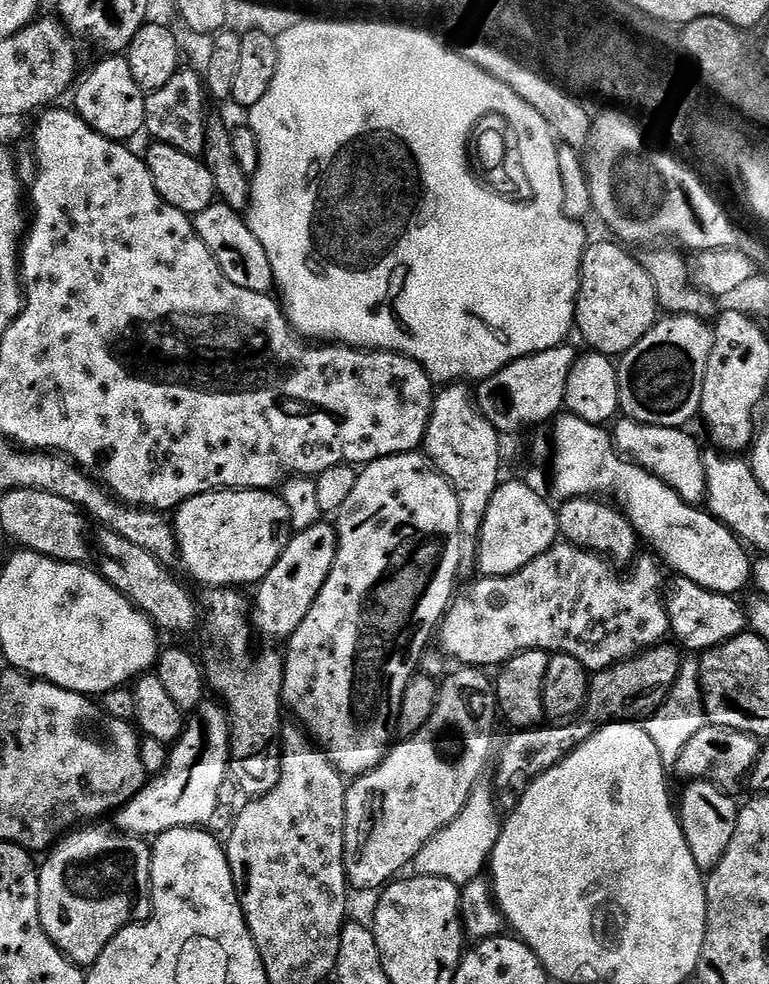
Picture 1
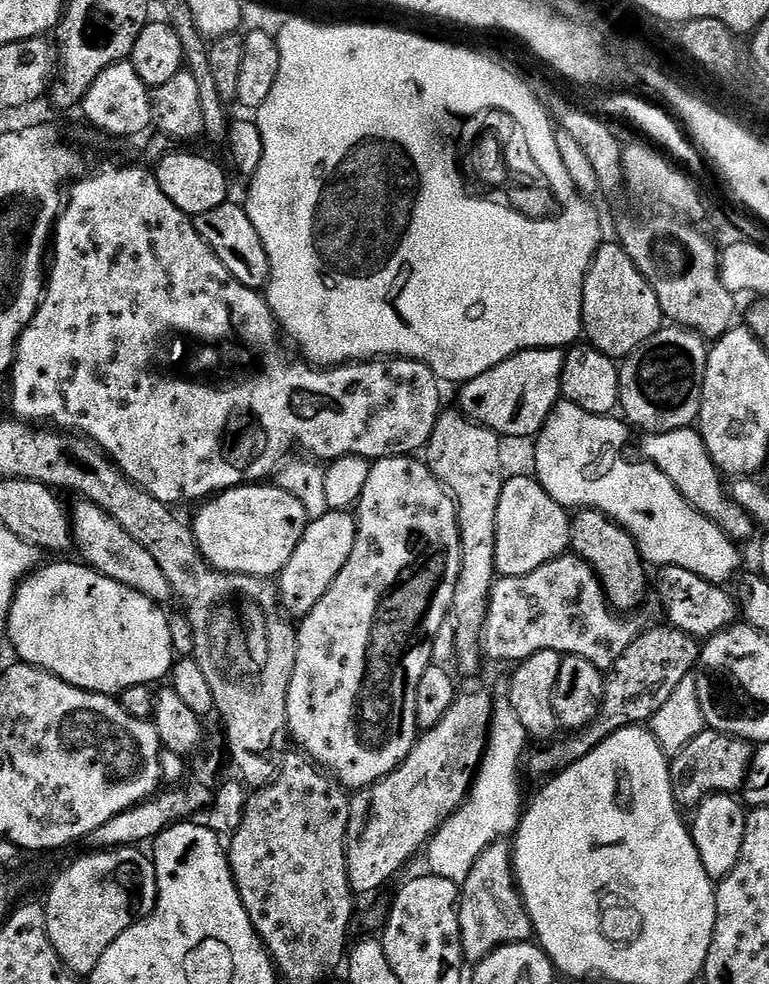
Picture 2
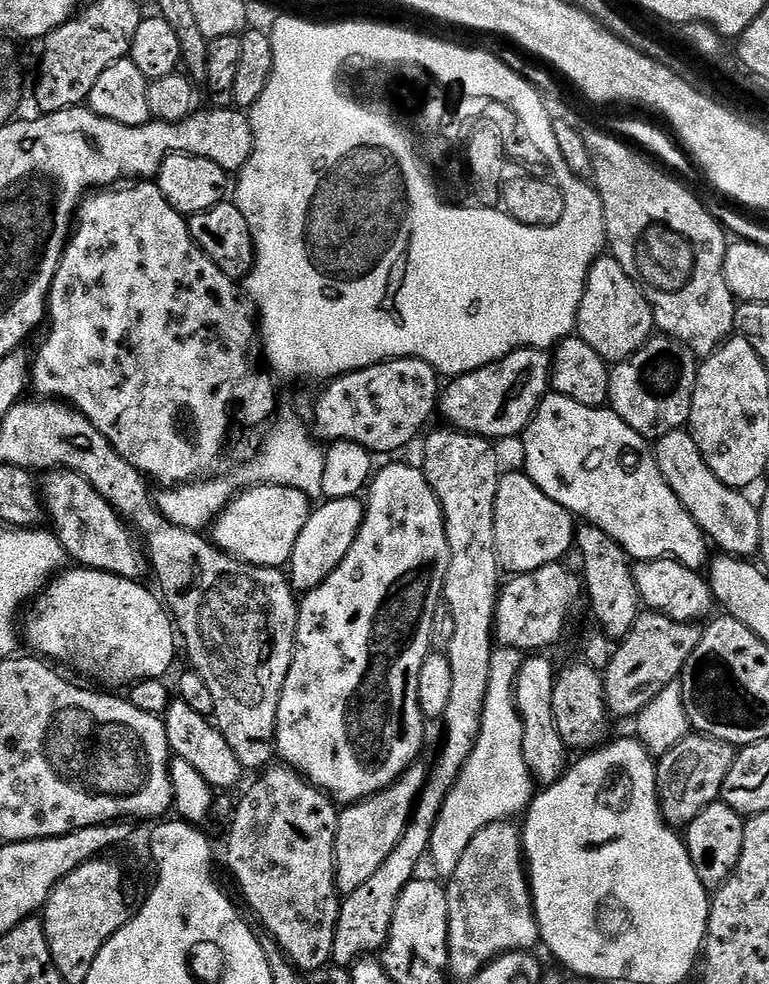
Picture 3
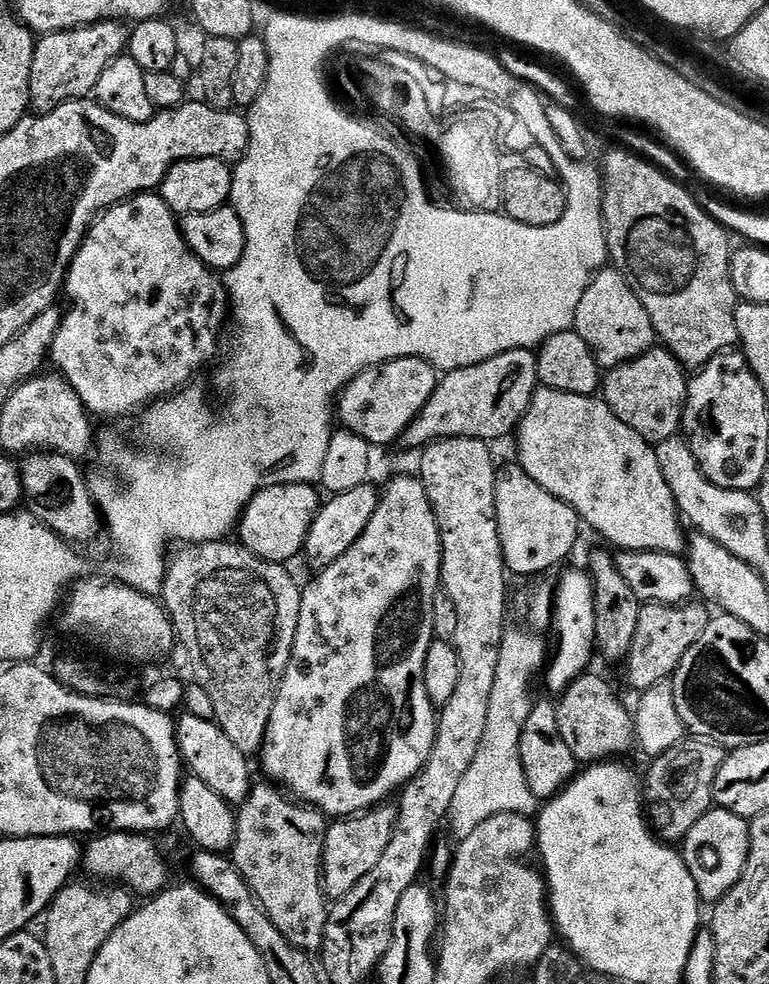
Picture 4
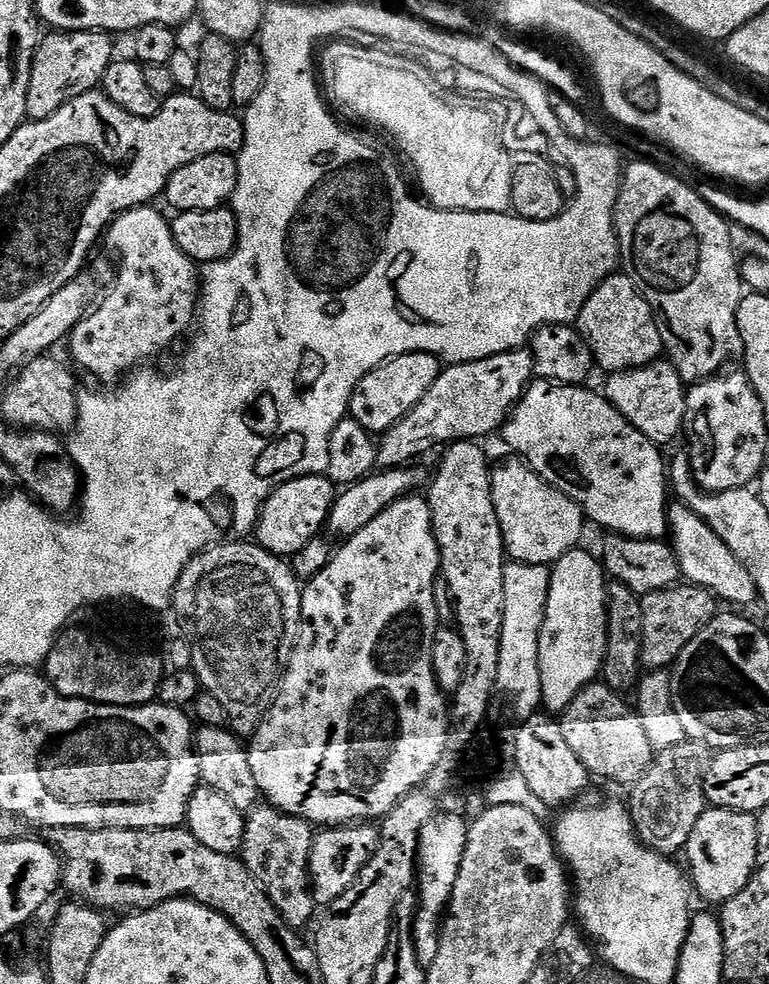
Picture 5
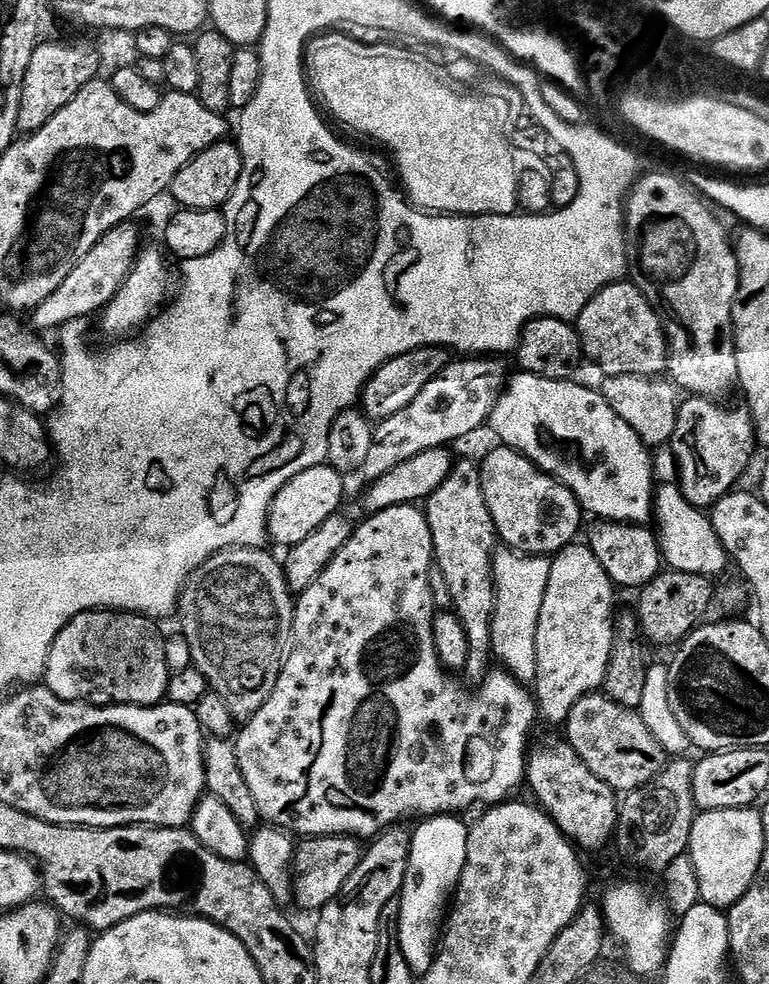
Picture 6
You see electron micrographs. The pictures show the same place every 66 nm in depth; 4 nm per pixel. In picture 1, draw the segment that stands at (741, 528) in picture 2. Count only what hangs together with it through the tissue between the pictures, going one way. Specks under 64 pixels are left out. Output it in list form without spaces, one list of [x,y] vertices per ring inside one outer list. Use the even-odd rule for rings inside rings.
[[[627,418],[621,419],[616,426],[616,429],[611,429],[610,435],[612,445],[616,447],[617,452],[623,454],[631,463],[637,464],[638,467],[654,473],[658,479],[666,482],[666,486],[674,489],[687,504],[700,506],[705,503],[708,487],[706,486],[706,470],[704,469],[704,452],[702,447],[700,448],[699,442],[688,433],[688,430],[684,428],[667,428],[666,426],[650,426]]]

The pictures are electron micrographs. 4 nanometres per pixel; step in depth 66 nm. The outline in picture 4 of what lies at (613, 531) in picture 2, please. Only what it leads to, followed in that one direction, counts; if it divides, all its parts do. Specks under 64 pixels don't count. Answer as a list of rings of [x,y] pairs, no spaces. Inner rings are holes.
[[[611,551],[608,552],[590,553],[586,571],[592,577],[594,624],[599,655],[601,657],[604,655],[610,663],[619,665],[628,659],[630,646],[634,646],[634,634],[638,631],[642,602],[638,598],[638,594],[634,594],[634,590],[630,590],[626,578],[622,578],[622,574],[618,574],[615,555]]]

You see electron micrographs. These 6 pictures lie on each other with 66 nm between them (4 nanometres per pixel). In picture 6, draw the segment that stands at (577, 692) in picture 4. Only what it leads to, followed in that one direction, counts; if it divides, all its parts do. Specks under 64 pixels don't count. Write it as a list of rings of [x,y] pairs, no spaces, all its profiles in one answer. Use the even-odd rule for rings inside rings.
[[[603,694],[582,697],[574,706],[574,710],[570,710],[566,731],[568,731],[566,733],[568,744],[576,751],[578,758],[582,758],[582,762],[586,762],[586,766],[590,766],[590,770],[594,774],[598,774],[598,778],[602,778],[602,782],[615,788],[617,793],[627,794],[635,788],[646,786],[664,769],[665,750],[654,738],[654,734],[650,732],[646,722],[641,720],[639,711],[618,706]]]

